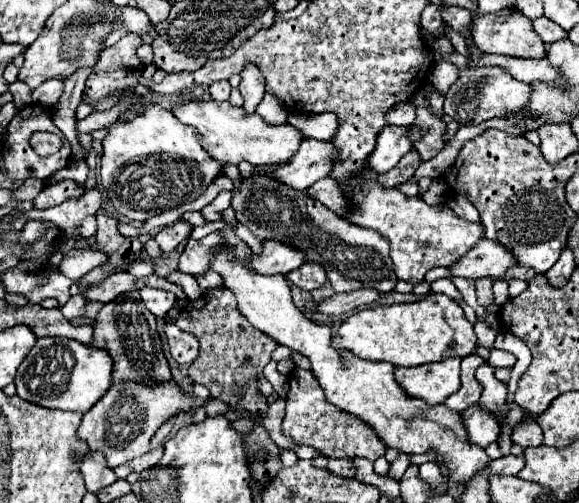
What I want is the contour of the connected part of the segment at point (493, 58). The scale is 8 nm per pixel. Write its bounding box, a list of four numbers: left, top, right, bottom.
[469,55,559,83]

